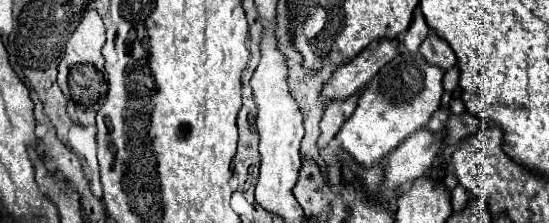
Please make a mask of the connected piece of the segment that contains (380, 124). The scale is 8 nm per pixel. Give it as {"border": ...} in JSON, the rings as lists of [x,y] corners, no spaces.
{"border":[[[399,53],[365,85],[353,115],[343,123],[335,135],[339,149],[343,149],[363,169],[379,165],[391,151],[395,151],[409,135],[423,129],[431,115],[439,109],[443,87],[443,73],[427,65],[423,57]]]}

